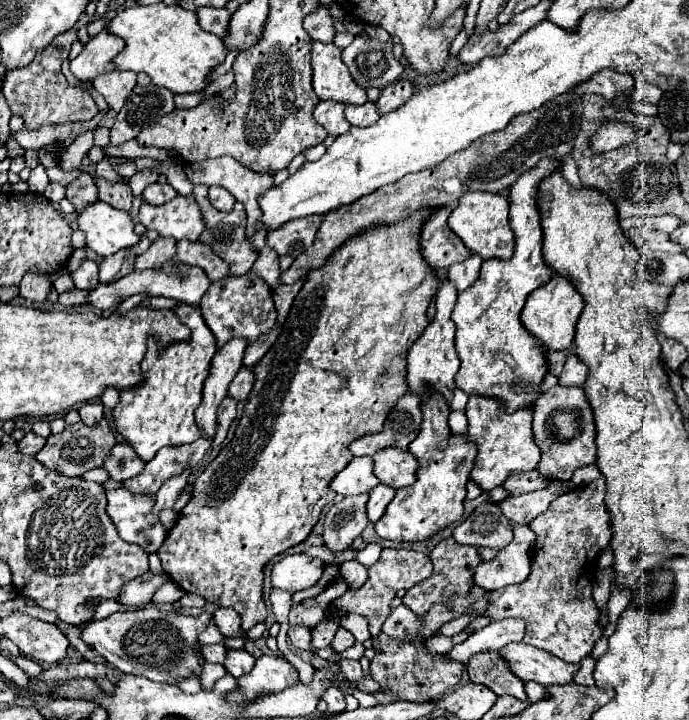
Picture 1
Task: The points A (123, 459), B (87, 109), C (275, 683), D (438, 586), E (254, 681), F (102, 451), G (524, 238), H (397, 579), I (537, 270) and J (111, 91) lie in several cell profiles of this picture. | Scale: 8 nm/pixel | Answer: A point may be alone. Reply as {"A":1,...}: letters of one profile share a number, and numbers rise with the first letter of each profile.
{"A":1,"B":2,"C":3,"D":4,"E":3,"F":5,"G":6,"H":7,"I":6,"J":8}

